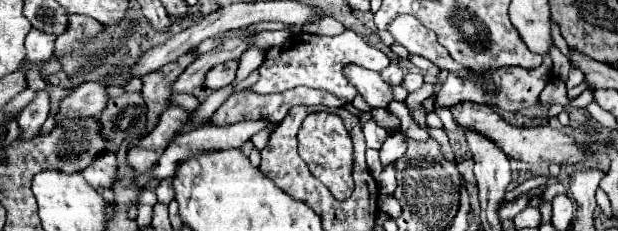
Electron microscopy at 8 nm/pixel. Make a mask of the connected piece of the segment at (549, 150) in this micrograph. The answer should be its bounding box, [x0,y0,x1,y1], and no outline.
[452,101,582,165]

